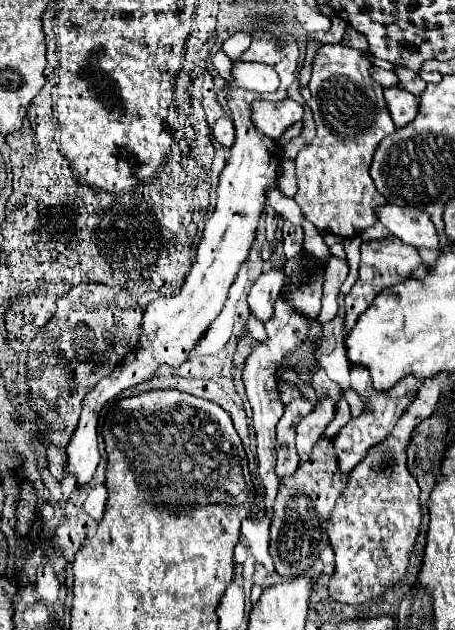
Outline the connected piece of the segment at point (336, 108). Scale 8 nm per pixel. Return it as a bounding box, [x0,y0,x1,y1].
[293,43,395,237]

